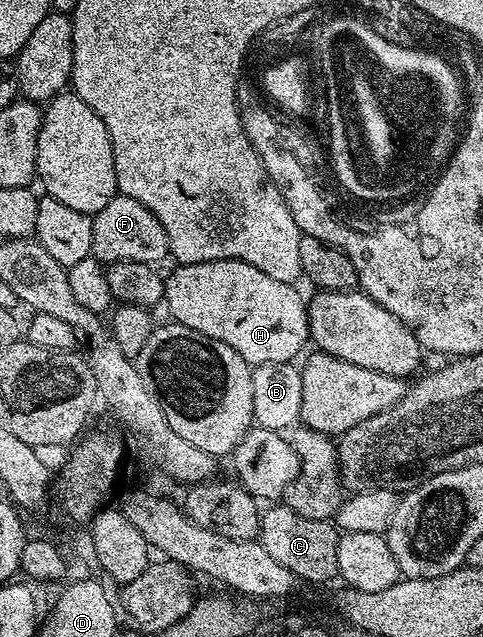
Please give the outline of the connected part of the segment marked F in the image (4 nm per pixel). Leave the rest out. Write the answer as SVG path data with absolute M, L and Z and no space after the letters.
M123 195L114 196L110 199L110 203L106 203L106 207L102 207L102 211L98 211L92 217L92 256L105 263L118 261L157 263L156 261L169 256L166 231L162 231L162 223L158 223L158 219L154 219L154 215L146 211L146 207L138 203L138 199L130 199Z

